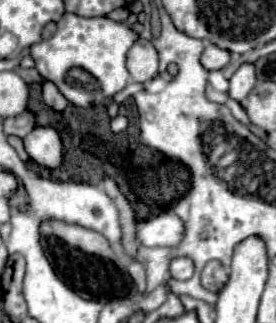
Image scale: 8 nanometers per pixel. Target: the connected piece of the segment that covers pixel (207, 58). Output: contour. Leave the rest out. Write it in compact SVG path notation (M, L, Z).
M206 44L206 50L202 54L202 66L206 70L220 70L230 62L230 52L222 50L214 44Z

